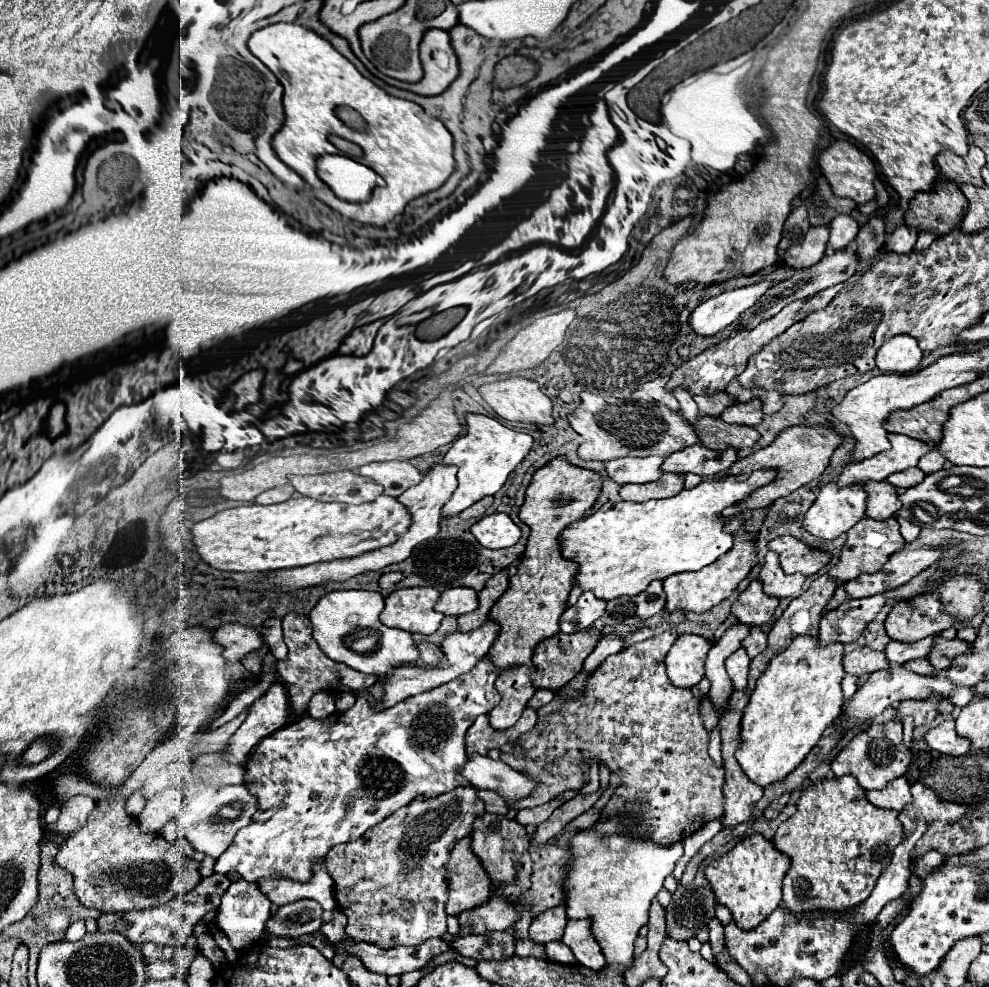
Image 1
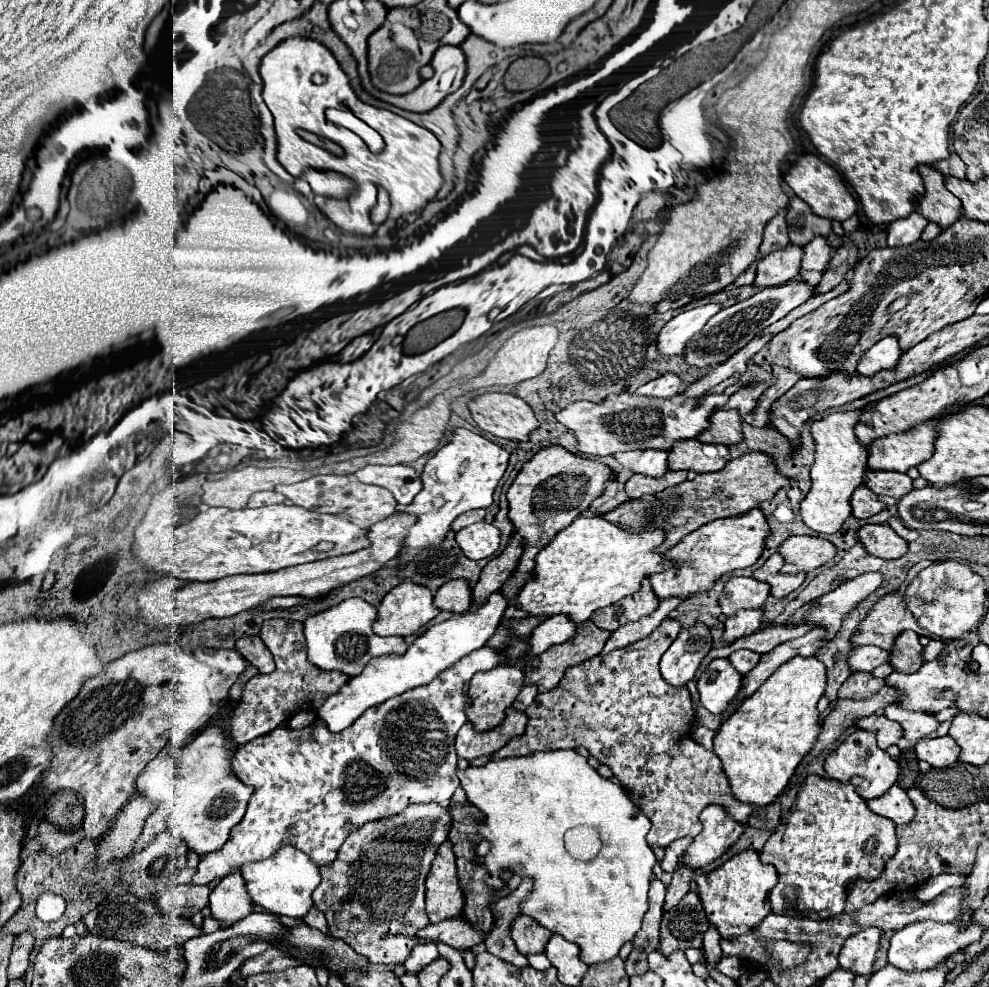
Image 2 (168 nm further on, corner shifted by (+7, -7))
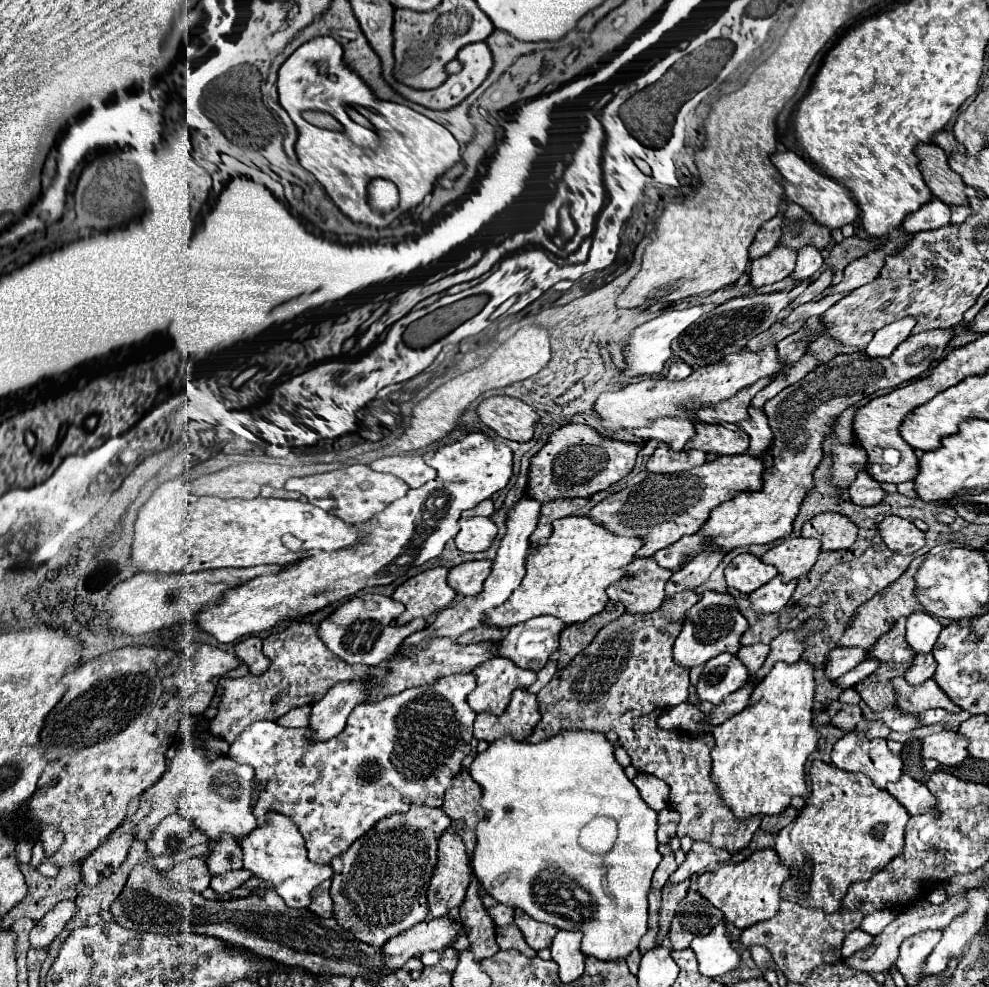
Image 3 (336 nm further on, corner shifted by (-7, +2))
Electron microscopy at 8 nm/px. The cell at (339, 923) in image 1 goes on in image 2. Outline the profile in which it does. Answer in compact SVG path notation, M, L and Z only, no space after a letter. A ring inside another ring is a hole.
M318 908L310 910L310 914L308 914L304 920L306 920L306 924L308 924L310 928L318 928L318 930L322 930L324 934L328 934L328 924L326 924L326 918L324 918L324 914L322 914Z

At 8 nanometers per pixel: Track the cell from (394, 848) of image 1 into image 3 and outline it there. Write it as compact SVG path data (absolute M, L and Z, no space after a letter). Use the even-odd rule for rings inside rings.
M412 805L408 813L396 813L380 821L380 825L372 829L372 833L366 833L364 837L360 837L360 841L354 841L352 847L344 851L344 855L336 857L336 861L332 861L334 877L330 897L334 901L334 919L338 921L338 925L354 933L358 941L380 949L380 945L384 945L388 937L396 937L396 933L402 933L414 927L416 923L424 921L428 915L426 889L438 857L436 843L448 825L450 819L442 809Z

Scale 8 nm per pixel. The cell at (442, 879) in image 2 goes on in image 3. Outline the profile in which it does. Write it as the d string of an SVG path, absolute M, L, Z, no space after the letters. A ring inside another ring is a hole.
M444 831L444 835L438 841L438 863L432 873L430 885L428 885L428 911L432 917L446 917L454 907L460 907L468 889L472 875L470 875L470 865L468 865L468 855L464 849L462 839L456 833Z

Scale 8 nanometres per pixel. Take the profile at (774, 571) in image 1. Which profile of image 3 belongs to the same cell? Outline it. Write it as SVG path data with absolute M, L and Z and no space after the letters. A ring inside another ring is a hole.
M786 537L776 547L768 549L760 559L778 569L784 581L806 575L820 553L820 541L806 537Z

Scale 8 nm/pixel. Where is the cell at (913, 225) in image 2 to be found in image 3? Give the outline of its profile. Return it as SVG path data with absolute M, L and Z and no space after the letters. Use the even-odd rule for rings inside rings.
M932 197L916 213L912 213L912 217L906 217L902 229L908 229L910 233L918 233L928 229L940 229L944 225L950 225L950 207L938 197Z

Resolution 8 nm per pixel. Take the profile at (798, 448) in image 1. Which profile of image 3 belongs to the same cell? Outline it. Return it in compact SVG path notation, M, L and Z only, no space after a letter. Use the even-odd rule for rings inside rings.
M722 455L700 467L682 473L652 473L642 483L626 487L588 511L588 519L596 521L614 535L640 537L644 545L636 557L652 557L658 549L676 543L684 535L694 535L706 523L710 511L742 491L758 491L762 485L764 465L750 455Z

